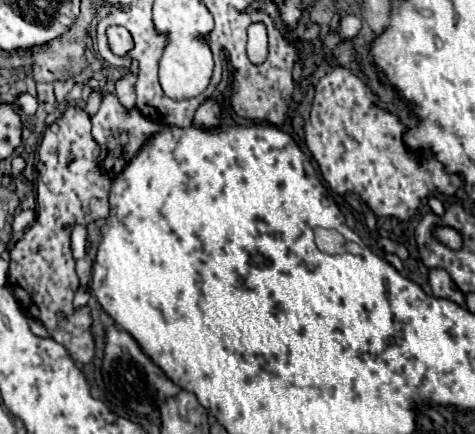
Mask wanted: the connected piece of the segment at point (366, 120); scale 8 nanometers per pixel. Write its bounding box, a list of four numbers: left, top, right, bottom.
[304,66,458,220]

